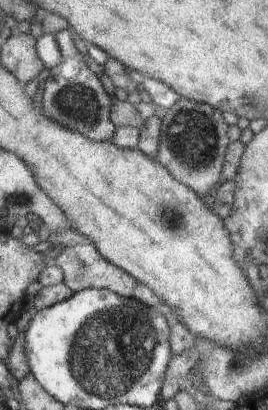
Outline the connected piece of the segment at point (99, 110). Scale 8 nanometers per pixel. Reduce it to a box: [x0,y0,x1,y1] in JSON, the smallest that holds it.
[42,30,118,142]

